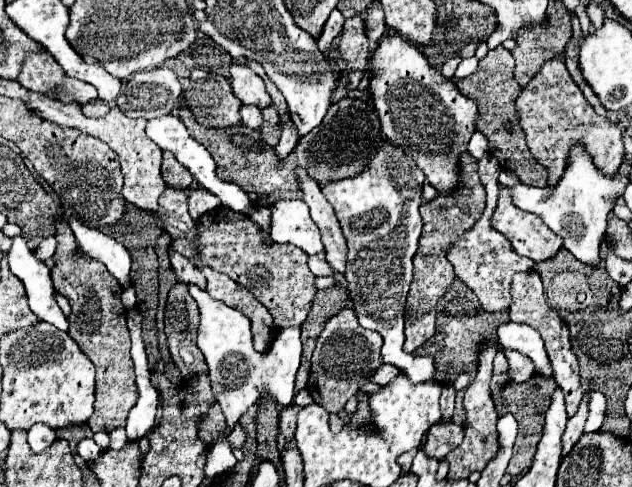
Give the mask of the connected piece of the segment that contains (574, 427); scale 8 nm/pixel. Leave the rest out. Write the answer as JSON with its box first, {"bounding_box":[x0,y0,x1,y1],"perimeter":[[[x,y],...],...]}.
{"bounding_box":[562,388,592,454],"perimeter":[[[592,388],[584,392],[584,398],[582,398],[582,402],[580,402],[578,412],[576,412],[576,414],[568,420],[568,426],[566,426],[564,436],[562,436],[564,454],[568,454],[568,452],[572,450],[572,446],[578,442],[578,438],[580,438],[580,436],[582,436],[582,432],[584,432],[584,422],[586,422],[586,418],[588,418],[588,402],[590,402],[590,392],[592,392]]]}

